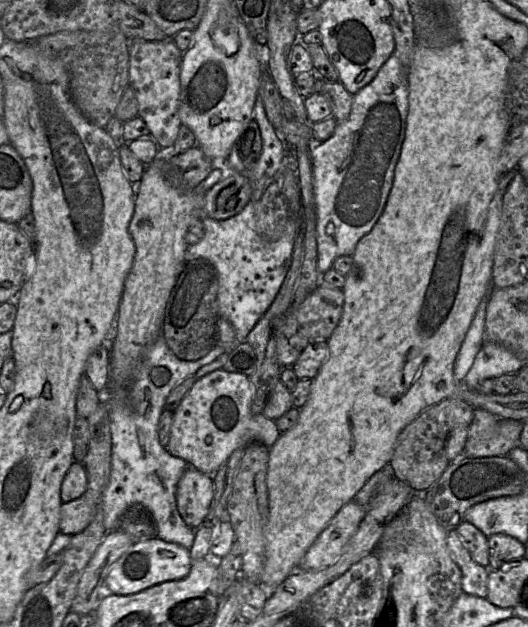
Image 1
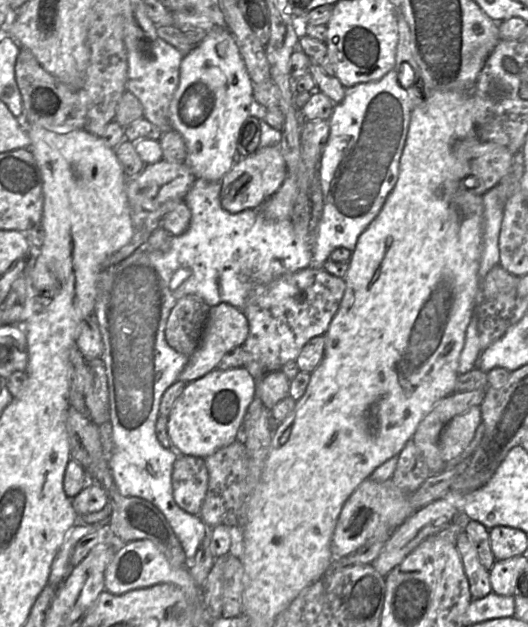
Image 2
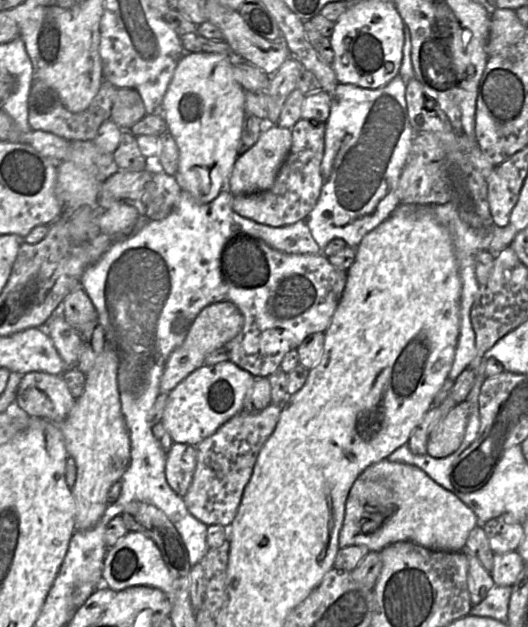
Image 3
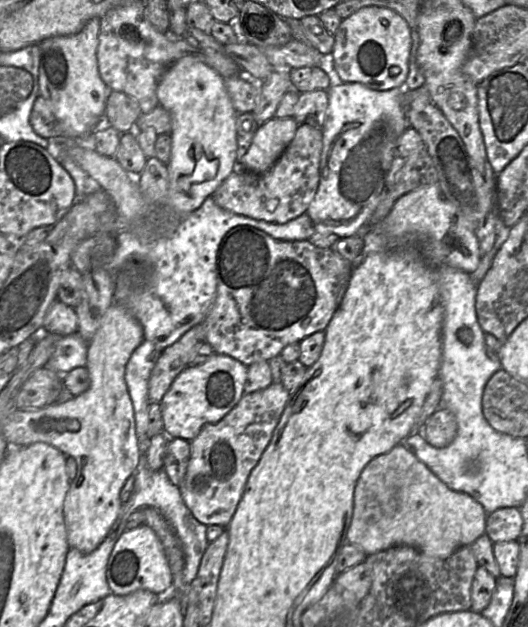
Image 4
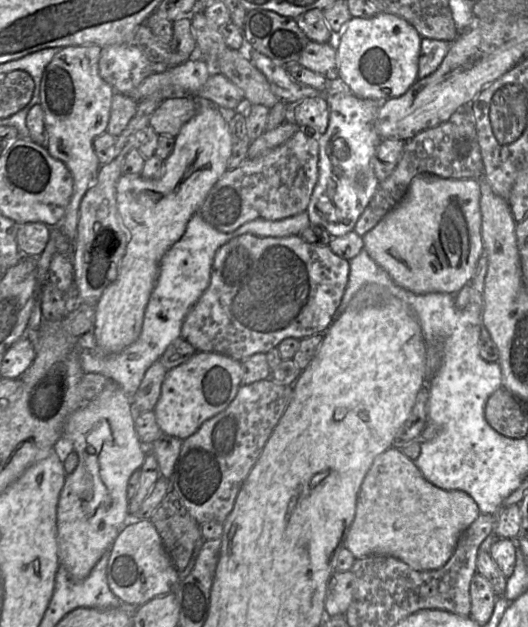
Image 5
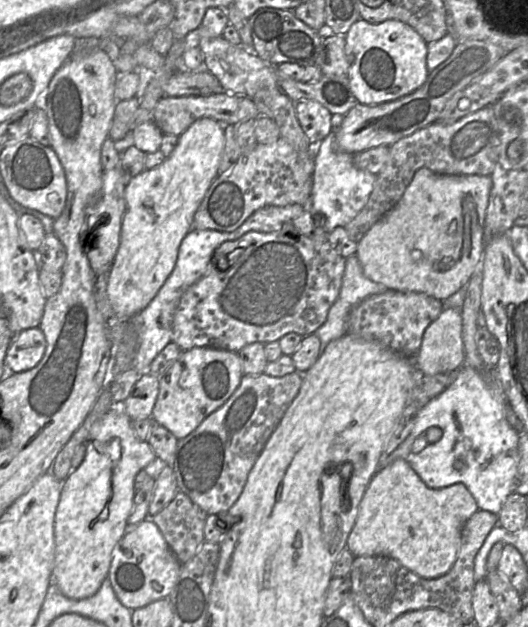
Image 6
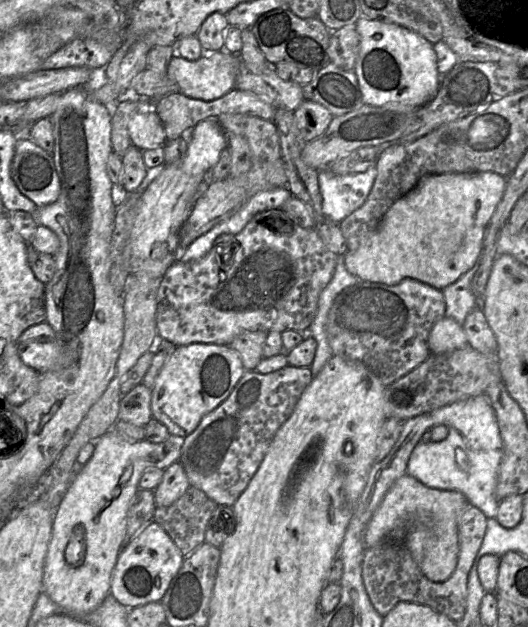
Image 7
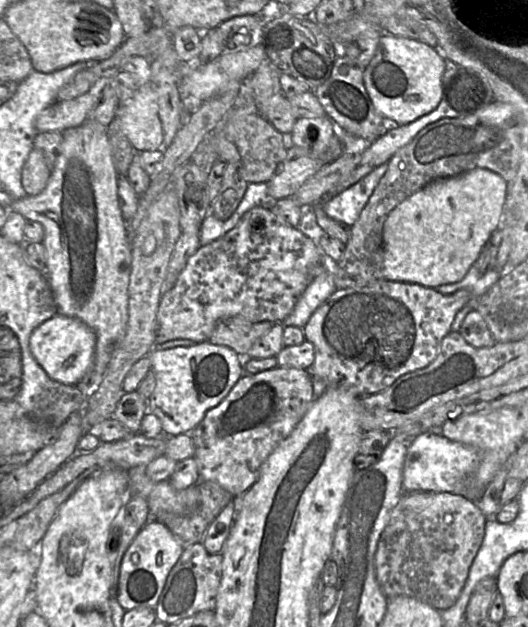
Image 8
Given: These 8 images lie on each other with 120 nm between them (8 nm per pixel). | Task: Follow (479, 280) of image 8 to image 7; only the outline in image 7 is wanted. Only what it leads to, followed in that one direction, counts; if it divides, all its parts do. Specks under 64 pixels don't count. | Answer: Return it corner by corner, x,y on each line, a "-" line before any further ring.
479,259
475,265
456,282
444,288
443,295
446,303
446,316
463,326
468,314
476,307
479,296
471,288
474,274
479,267

